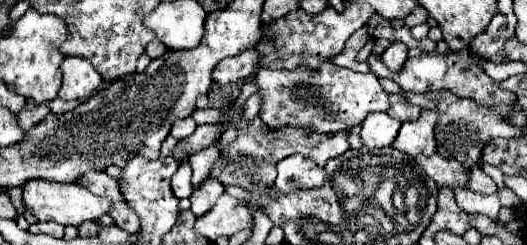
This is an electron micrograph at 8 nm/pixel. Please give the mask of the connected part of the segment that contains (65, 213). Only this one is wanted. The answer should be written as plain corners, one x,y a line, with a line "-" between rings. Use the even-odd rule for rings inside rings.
29,179
23,185
23,205
39,221
57,221
61,225
81,225
83,221
97,219
111,209
111,203
105,197
97,197
79,183
55,183
49,179

